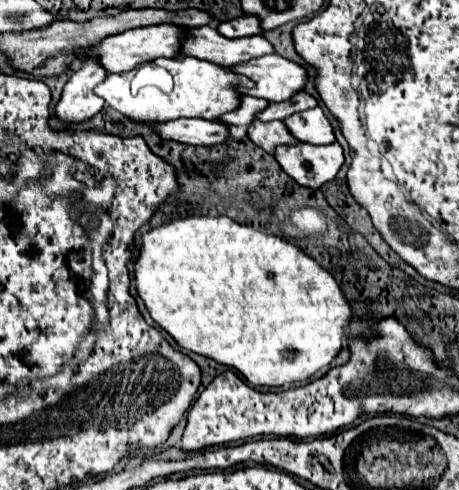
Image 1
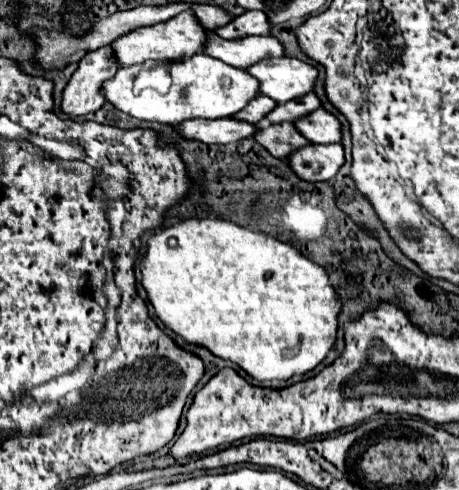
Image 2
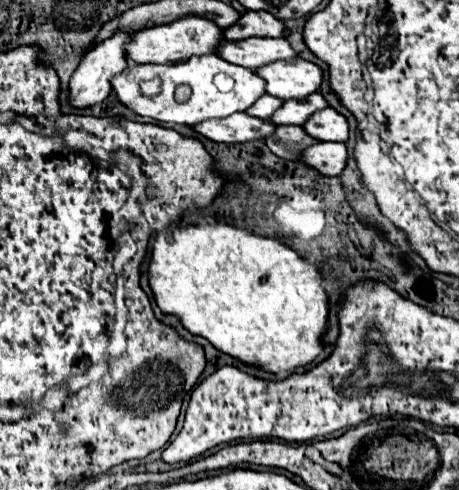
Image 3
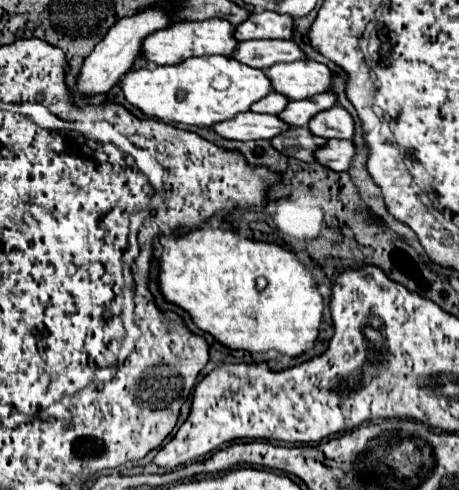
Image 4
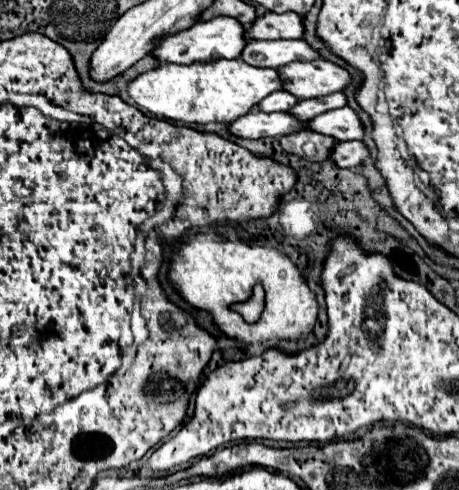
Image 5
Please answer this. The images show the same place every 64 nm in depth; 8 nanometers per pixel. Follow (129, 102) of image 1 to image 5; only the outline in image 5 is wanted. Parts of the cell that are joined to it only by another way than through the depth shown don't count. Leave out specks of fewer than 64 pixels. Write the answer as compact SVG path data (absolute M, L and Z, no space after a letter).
M212 60L212 64L160 64L158 68L140 74L128 82L130 98L154 114L156 118L182 122L182 124L208 124L208 122L234 122L238 116L250 112L258 104L262 112L286 112L298 100L280 90L282 82L272 68L254 68L242 60Z

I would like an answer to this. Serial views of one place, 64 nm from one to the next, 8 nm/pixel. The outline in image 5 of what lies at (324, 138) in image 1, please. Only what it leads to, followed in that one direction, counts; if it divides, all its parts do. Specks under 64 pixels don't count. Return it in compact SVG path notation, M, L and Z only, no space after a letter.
M350 106L336 108L332 112L324 112L316 118L312 118L308 122L308 128L318 134L332 136L336 140L362 140L362 136L364 136L360 118Z

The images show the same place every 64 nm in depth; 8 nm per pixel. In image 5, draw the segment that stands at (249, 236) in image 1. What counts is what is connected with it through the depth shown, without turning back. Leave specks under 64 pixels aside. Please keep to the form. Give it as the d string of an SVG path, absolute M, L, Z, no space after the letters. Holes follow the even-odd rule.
M198 232L188 242L180 244L170 256L168 280L184 302L194 310L212 318L212 324L228 338L244 344L256 342L298 342L312 334L318 318L318 302L308 288L306 278L296 264L276 248L232 242L218 232ZM256 282L264 284L264 310L260 320L248 324L242 314L234 312L234 304L246 302L252 296Z

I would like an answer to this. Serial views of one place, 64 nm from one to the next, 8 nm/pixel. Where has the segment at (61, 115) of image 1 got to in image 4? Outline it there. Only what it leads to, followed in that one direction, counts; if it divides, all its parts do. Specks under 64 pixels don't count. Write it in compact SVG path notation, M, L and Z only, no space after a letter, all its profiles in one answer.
M148 8L144 12L134 12L134 14L118 20L84 60L82 70L78 74L78 82L76 82L78 92L86 98L108 94L110 88L120 80L120 76L124 76L124 72L128 72L132 68L134 60L140 56L140 44L142 44L144 36L148 36L156 30L162 30L174 22L170 18L170 12L164 12L164 10L166 8Z

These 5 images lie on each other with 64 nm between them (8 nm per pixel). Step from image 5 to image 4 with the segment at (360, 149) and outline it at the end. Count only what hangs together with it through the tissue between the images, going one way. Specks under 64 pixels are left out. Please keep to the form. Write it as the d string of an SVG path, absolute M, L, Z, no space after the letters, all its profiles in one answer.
M328 140L322 148L318 148L314 152L314 158L318 164L336 170L336 172L344 172L348 170L352 158L354 158L354 146L350 140Z

